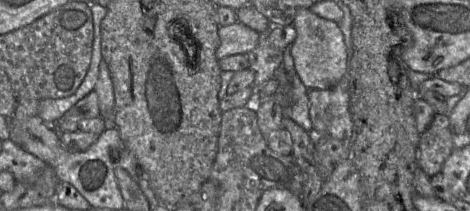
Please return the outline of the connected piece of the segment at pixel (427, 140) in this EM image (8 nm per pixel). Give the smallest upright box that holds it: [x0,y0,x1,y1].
[417,114,454,177]

